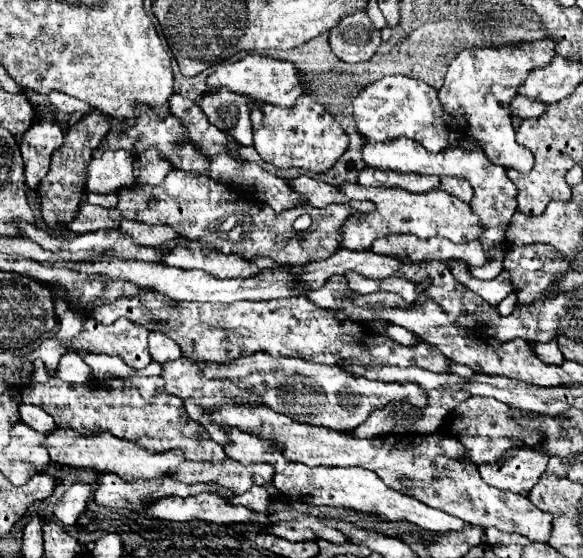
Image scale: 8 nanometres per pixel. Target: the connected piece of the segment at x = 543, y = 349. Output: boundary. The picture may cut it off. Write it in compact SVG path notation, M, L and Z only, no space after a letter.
M551 340L551 342L547 342L547 344L535 342L535 344L533 344L533 350L535 350L537 358L539 358L539 360L543 360L545 364L561 366L561 364L563 364L563 360L565 360L565 358L563 358L563 354L559 352L559 348L557 348L555 340Z

